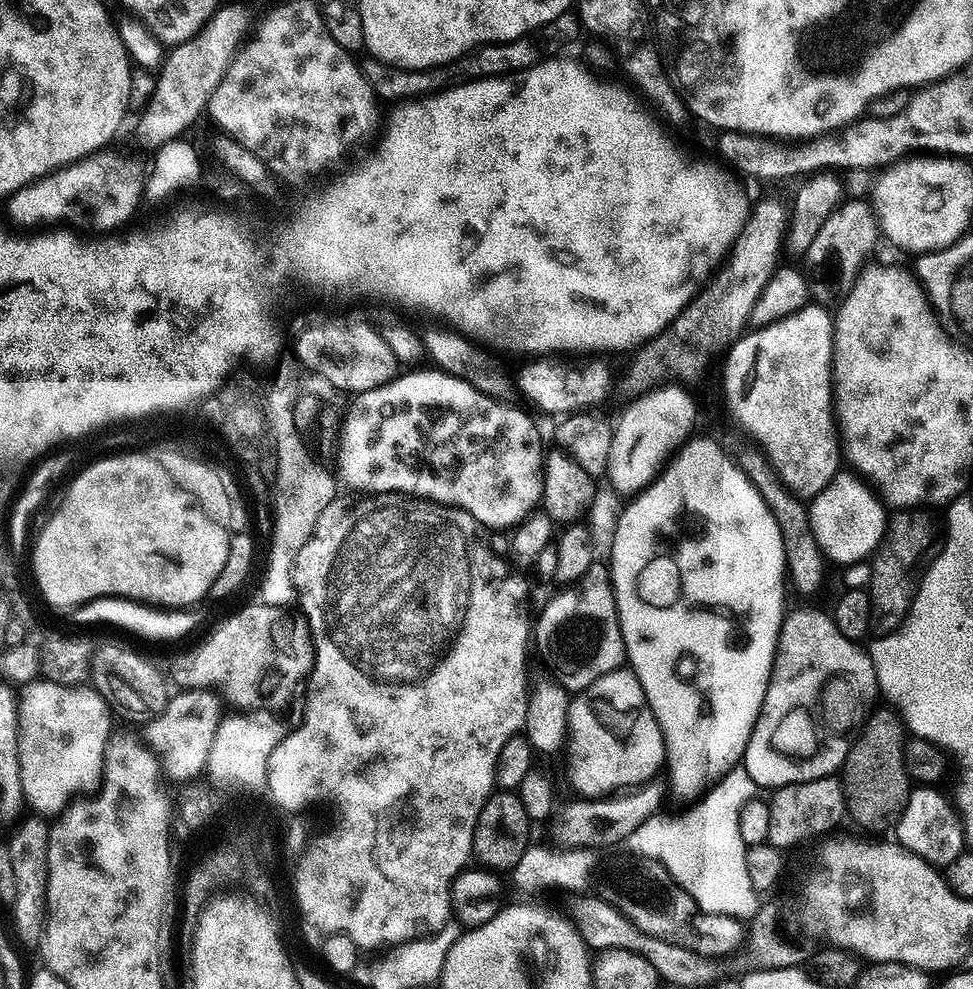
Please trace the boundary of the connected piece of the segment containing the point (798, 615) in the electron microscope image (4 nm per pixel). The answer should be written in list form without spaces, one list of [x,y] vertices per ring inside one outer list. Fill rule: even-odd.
[[[796,608],[785,615],[770,682],[750,742],[744,747],[742,767],[757,789],[810,782],[843,769],[850,737],[878,696],[872,660],[860,647],[838,630],[826,612]]]

